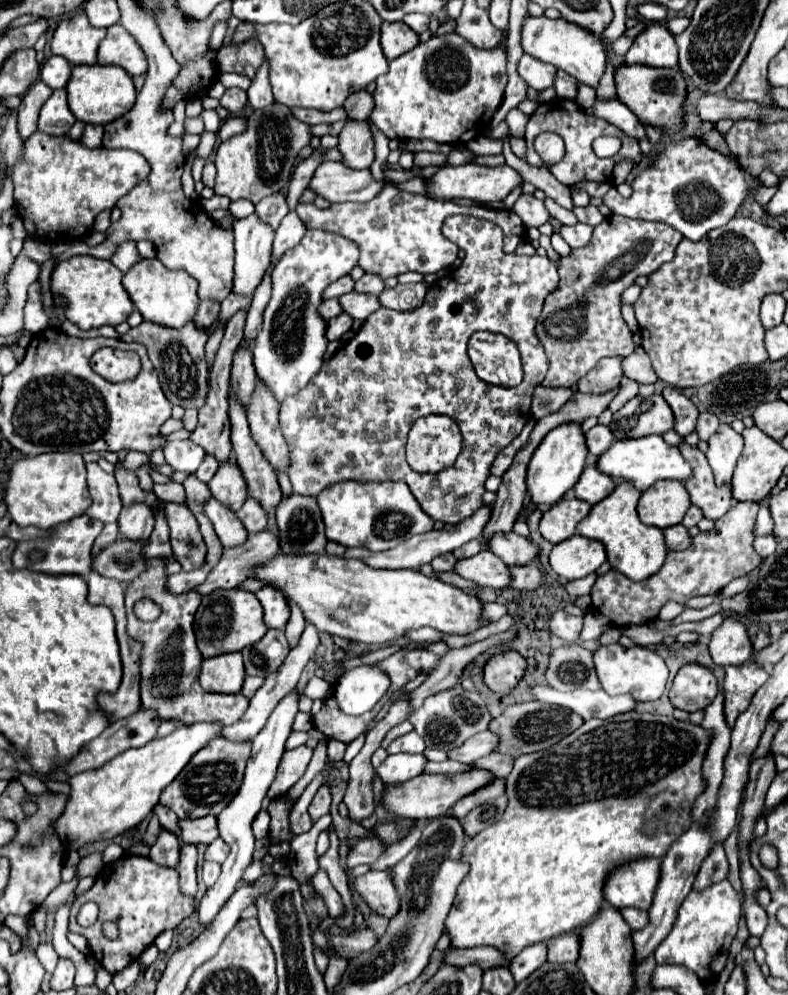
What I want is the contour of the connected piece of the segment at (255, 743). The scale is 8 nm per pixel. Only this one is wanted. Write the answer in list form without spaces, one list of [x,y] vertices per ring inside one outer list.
[[[292,689],[272,711],[272,715],[268,717],[268,723],[264,725],[264,729],[252,739],[252,757],[248,759],[248,767],[246,767],[246,775],[244,775],[244,783],[240,787],[240,791],[236,793],[236,797],[224,807],[224,811],[216,817],[218,819],[218,831],[220,837],[232,847],[226,863],[222,865],[222,873],[218,877],[218,881],[204,893],[204,897],[200,899],[196,913],[198,913],[198,923],[206,929],[210,927],[210,923],[214,921],[214,917],[220,913],[220,909],[226,905],[226,901],[230,899],[230,895],[234,893],[236,885],[242,879],[244,869],[250,865],[252,861],[252,853],[254,853],[254,833],[252,833],[252,821],[256,817],[256,813],[260,811],[260,803],[266,797],[266,791],[270,787],[270,783],[274,781],[276,775],[276,767],[278,761],[284,753],[284,743],[290,735],[294,717],[298,713],[298,699],[300,693],[296,689]]]

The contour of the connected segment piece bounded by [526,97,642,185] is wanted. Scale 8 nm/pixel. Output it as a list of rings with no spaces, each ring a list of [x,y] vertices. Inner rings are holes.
[[[560,97],[548,101],[548,103],[540,103],[538,109],[532,113],[528,125],[526,125],[526,145],[528,145],[528,155],[526,155],[526,163],[534,165],[534,167],[542,167],[544,161],[540,159],[540,155],[536,153],[534,149],[534,139],[538,133],[542,131],[552,131],[552,133],[558,133],[562,139],[564,139],[564,145],[566,145],[566,155],[562,157],[562,161],[550,165],[550,173],[562,183],[562,185],[574,185],[574,183],[580,183],[580,181],[612,181],[612,171],[616,167],[616,163],[624,161],[624,159],[630,159],[634,165],[638,165],[642,161],[642,151],[638,147],[638,141],[632,139],[632,137],[626,137],[620,129],[616,129],[614,125],[608,125],[606,121],[594,117],[594,115],[586,115],[580,105],[576,101],[562,101]],[[600,135],[614,135],[614,137],[620,137],[622,139],[622,149],[608,157],[608,159],[600,159],[596,157],[596,153],[592,151],[592,141]]]

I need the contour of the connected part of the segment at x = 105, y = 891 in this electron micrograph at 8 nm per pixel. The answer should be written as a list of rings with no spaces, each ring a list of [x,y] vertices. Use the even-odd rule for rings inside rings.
[[[124,855],[110,865],[106,865],[98,877],[96,883],[88,893],[82,895],[80,907],[86,901],[94,901],[100,909],[98,919],[90,927],[80,927],[76,923],[76,901],[70,913],[70,931],[80,933],[86,937],[90,945],[92,957],[108,971],[108,973],[120,973],[128,963],[136,961],[142,951],[152,945],[152,941],[166,929],[176,929],[192,911],[194,911],[194,899],[182,897],[178,887],[178,871],[158,865],[150,861],[148,857],[138,855]],[[104,921],[114,921],[120,927],[120,937],[110,941],[102,935],[100,927]]]

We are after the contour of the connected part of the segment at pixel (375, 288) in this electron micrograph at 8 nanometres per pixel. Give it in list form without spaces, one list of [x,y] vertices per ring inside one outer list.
[[[366,273],[366,275],[354,285],[354,291],[356,291],[356,293],[380,295],[382,289],[384,289],[384,281],[382,281],[378,275],[370,275],[370,273]]]

